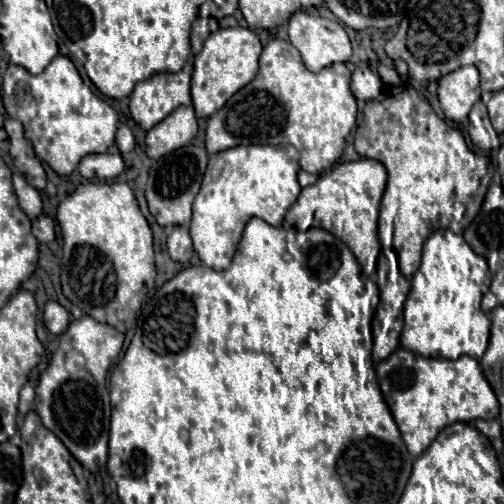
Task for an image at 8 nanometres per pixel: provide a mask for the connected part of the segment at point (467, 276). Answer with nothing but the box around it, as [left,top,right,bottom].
[401,230,489,360]

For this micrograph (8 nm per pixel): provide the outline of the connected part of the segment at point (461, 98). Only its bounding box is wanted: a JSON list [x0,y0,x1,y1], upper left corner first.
[439,66,481,122]

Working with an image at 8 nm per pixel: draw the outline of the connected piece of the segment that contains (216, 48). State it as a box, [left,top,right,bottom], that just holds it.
[191,28,261,118]

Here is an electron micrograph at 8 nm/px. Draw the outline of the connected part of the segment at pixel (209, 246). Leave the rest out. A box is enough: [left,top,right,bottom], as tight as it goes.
[189,144,301,272]

